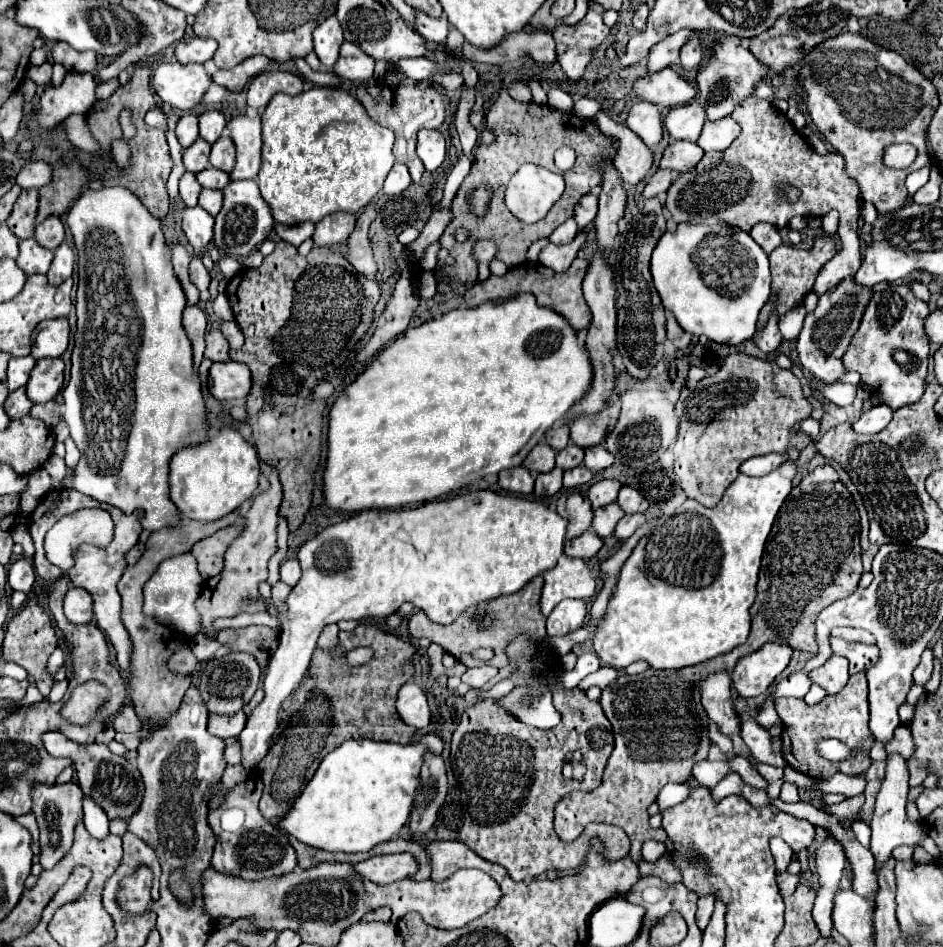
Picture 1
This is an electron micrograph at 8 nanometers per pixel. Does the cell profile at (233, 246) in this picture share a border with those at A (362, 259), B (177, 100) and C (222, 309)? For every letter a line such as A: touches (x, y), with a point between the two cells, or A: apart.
A: apart
B: apart
C: apart

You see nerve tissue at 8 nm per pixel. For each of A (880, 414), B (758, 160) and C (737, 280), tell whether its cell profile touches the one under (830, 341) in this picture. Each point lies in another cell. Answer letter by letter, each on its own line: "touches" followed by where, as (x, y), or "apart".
A: apart
B: touches (836, 284)
C: apart

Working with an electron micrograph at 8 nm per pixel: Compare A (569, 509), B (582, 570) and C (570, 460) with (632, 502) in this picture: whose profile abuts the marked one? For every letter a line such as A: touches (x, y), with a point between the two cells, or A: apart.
A: apart
B: apart
C: apart

